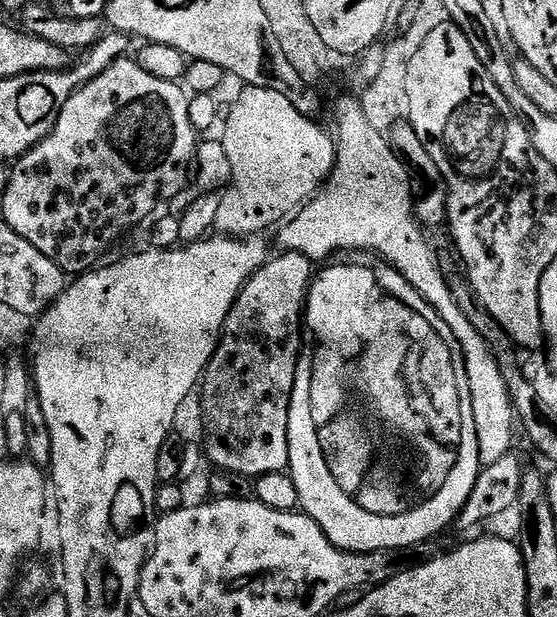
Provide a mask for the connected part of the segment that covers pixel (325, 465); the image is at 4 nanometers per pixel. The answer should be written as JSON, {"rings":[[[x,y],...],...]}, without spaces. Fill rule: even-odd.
{"rings":[[[336,264],[313,279],[308,289],[306,328],[312,331],[316,339],[316,357],[308,373],[304,370],[297,372],[288,411],[288,468],[294,486],[298,486],[300,508],[323,530],[326,538],[330,538],[334,547],[343,552],[373,552],[423,545],[423,540],[457,523],[460,512],[478,482],[482,467],[474,410],[470,402],[470,369],[464,364],[456,365],[456,359],[462,356],[460,342],[436,309],[427,304],[414,289],[405,286],[403,276],[384,268],[376,268],[372,272],[364,264]],[[395,288],[402,289],[401,300],[392,293]]]}

